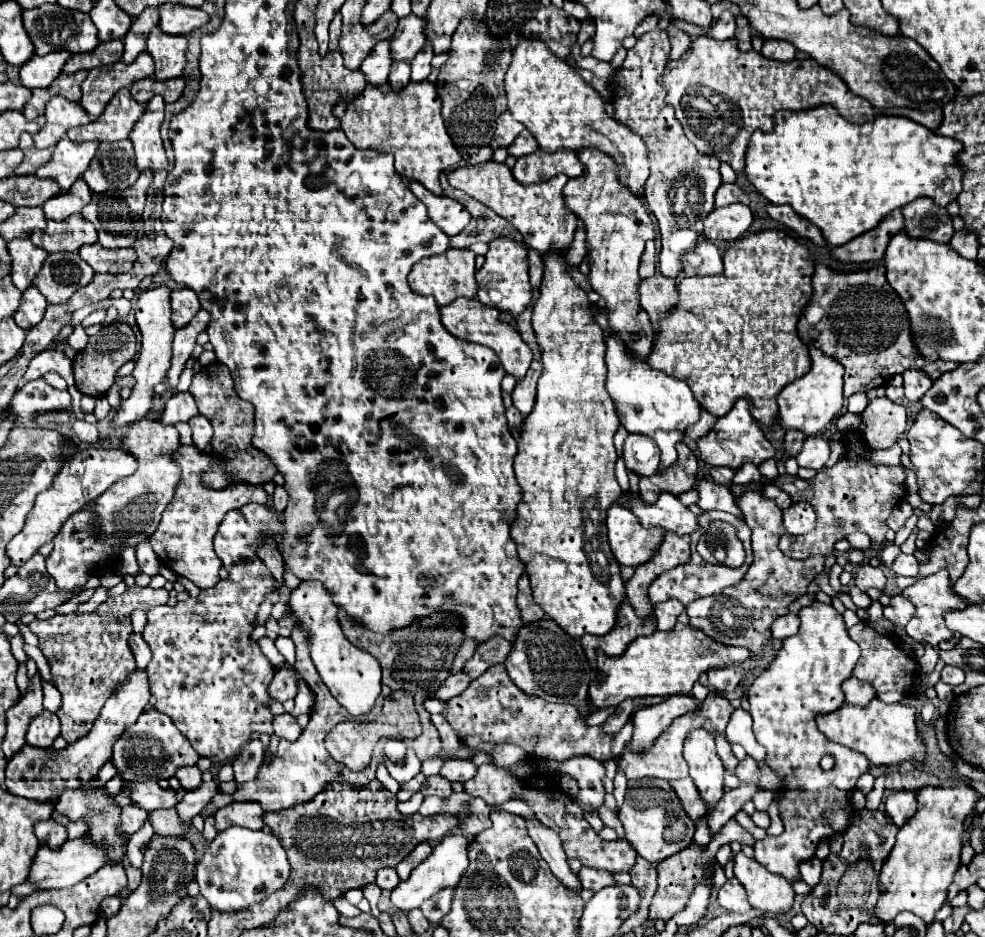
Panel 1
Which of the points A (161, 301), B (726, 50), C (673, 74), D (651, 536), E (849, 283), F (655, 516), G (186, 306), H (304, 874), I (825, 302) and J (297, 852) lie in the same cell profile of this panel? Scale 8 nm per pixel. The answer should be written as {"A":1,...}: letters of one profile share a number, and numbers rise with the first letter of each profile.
{"A":1,"B":2,"C":2,"D":3,"E":4,"F":5,"G":6,"H":7,"I":4,"J":7}

